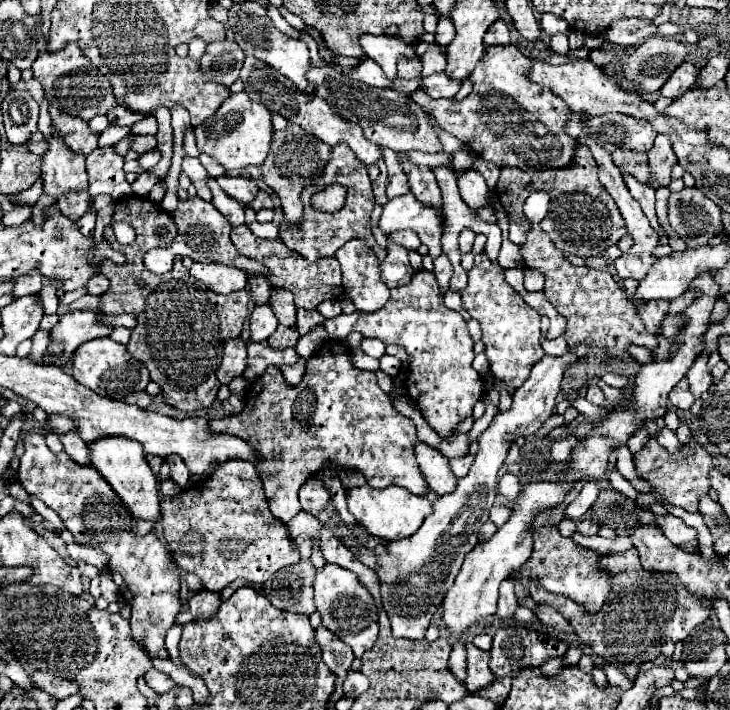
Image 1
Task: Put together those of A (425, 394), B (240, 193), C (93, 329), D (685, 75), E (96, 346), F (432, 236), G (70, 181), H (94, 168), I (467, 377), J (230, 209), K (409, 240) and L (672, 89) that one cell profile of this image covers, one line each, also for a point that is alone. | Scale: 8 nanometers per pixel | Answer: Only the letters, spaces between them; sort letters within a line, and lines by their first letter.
A I
B
C
D L
E
F
G
H
J
K

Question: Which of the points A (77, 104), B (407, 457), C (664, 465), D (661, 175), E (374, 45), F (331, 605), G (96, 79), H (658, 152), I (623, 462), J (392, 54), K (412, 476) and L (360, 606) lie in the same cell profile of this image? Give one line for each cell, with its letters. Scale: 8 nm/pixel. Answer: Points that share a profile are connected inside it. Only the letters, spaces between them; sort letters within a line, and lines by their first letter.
A G
B K
C
D H
E J
F L
I

